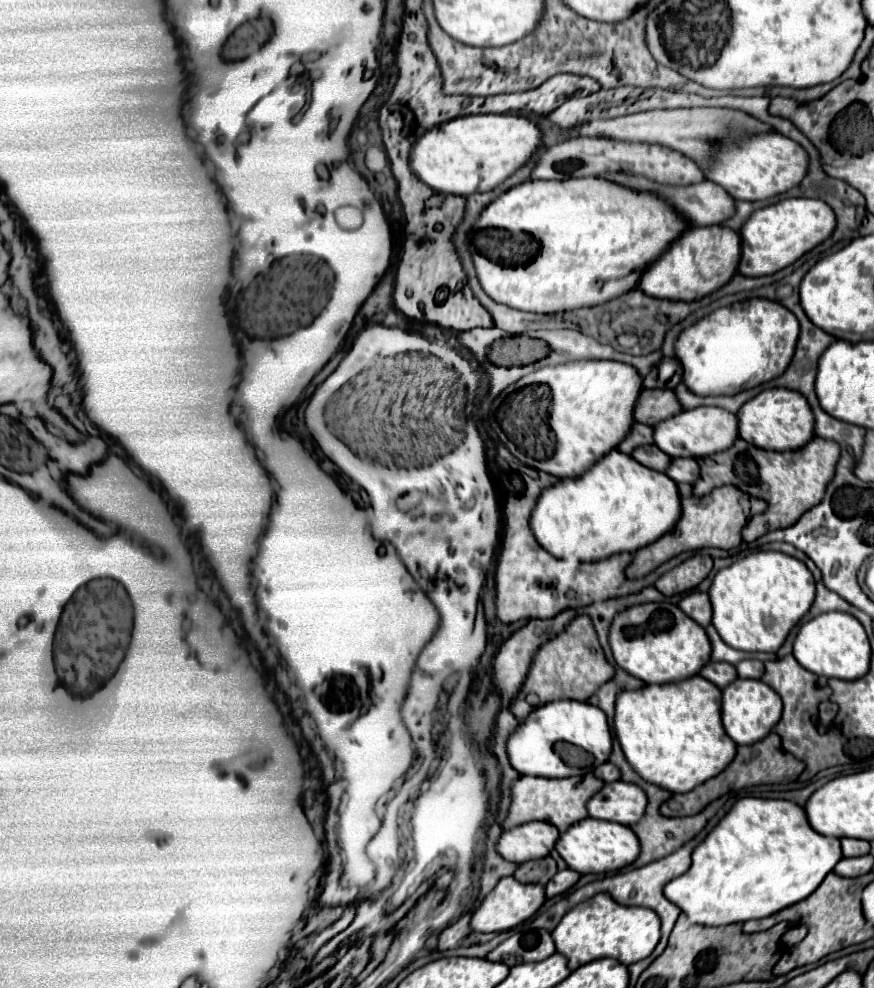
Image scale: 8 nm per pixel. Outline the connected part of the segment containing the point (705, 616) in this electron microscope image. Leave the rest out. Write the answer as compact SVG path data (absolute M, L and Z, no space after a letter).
M692 592L684 596L678 604L692 620L696 620L700 626L708 626L712 620L712 606L710 606L710 596L706 592Z

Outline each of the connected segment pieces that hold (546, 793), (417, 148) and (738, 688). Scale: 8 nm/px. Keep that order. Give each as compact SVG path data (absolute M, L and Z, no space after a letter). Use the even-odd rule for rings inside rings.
M588 772L588 776L580 776L580 778L576 778L576 776L572 776L572 778L520 776L512 784L512 806L510 806L510 814L508 814L506 822L502 824L502 828L504 830L512 830L512 828L516 828L520 824L526 824L526 822L544 820L544 822L554 824L560 832L566 832L576 822L588 818L586 802L602 786L604 786L604 782L600 778L596 778L592 772Z
M514 114L464 116L428 130L412 148L410 166L412 166L412 172L416 172L416 176L420 176L420 180L424 180L430 188L436 188L436 192L470 196L474 192L490 192L498 184L502 184L506 178L510 178L518 168L522 168L532 158L540 142L542 142L540 128L524 116L514 116Z
M734 680L728 688L722 690L722 722L726 734L736 744L754 744L760 742L782 716L782 700L780 696L762 680Z

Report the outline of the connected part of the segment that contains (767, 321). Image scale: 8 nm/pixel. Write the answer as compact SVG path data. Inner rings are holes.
M752 298L720 308L676 340L676 358L684 368L684 384L698 396L730 396L778 378L790 364L800 324L788 308L766 298Z

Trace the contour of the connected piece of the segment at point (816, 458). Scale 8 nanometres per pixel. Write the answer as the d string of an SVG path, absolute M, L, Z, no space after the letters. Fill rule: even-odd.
M738 438L732 448L722 452L722 466L720 466L720 456L716 454L698 460L700 478L694 484L694 496L706 496L718 486L734 484L740 490L766 500L768 510L760 516L754 516L742 534L746 542L754 542L766 532L792 526L806 510L814 508L822 500L828 482L834 478L838 458L840 458L840 446L824 438L814 438L804 448L788 452L768 452Z

